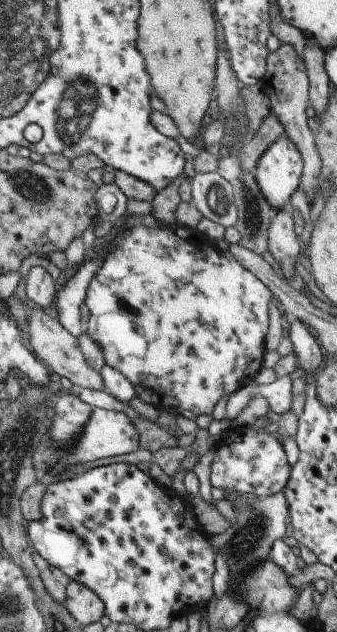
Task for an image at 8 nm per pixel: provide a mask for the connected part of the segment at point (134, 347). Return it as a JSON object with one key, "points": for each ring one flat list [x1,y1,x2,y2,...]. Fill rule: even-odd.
{"points":[[137,225,111,244,112,250,108,254,98,274,91,281,86,304,90,310,87,334,102,348,106,364,119,370,137,387,138,397,143,402,155,406,158,410,177,412,190,410,196,417,211,414,223,396,237,392,241,386,252,384,252,378,259,374,265,358,265,338,269,332,269,304,273,300,273,291,255,276,254,272,237,260,231,248,221,251,214,239,203,235,197,228,191,229,185,225,164,225,160,227,146,227]]}

